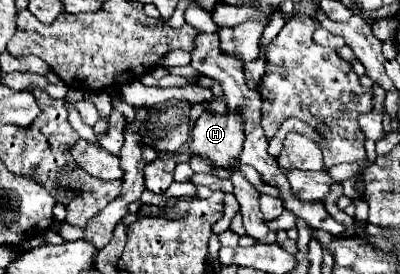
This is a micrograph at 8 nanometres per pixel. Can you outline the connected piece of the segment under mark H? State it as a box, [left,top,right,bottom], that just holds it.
[191,110,243,168]

